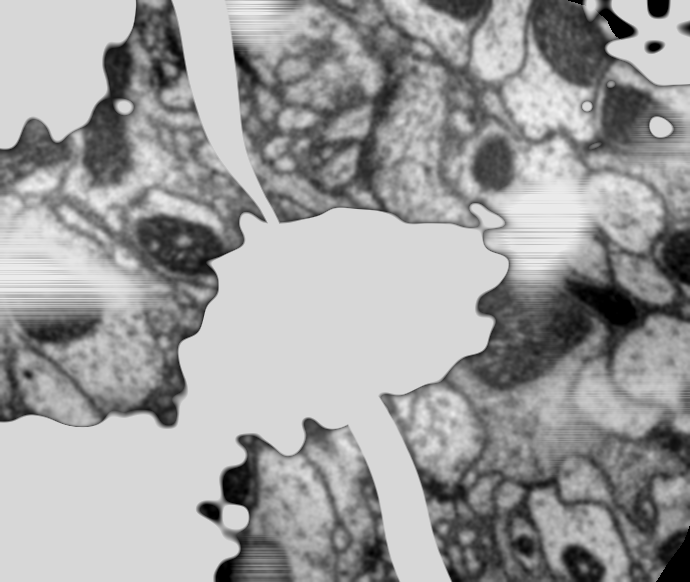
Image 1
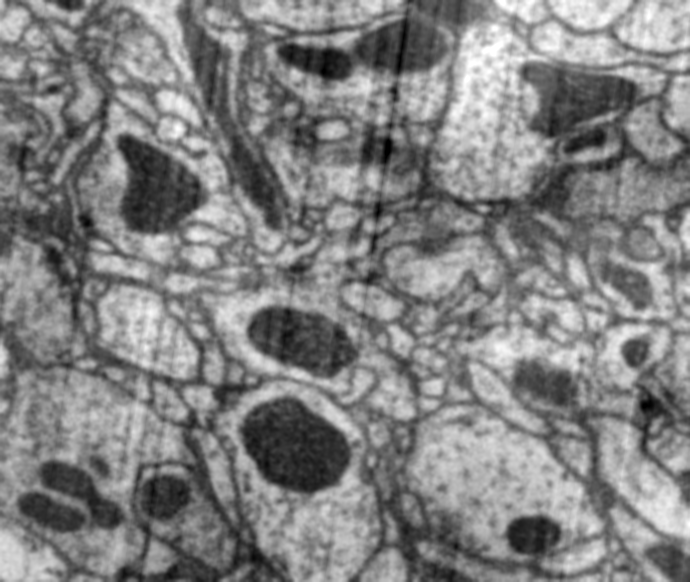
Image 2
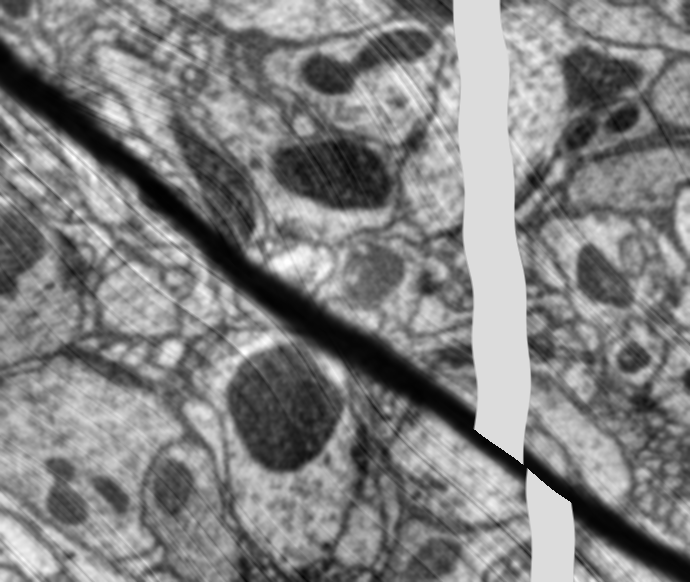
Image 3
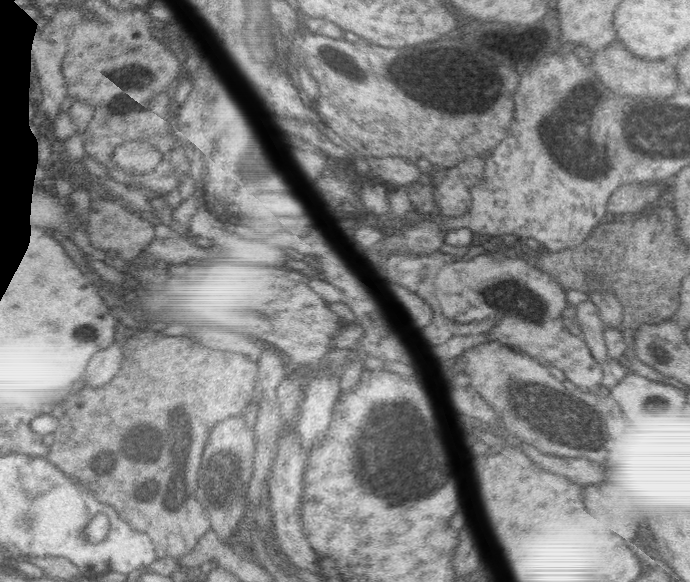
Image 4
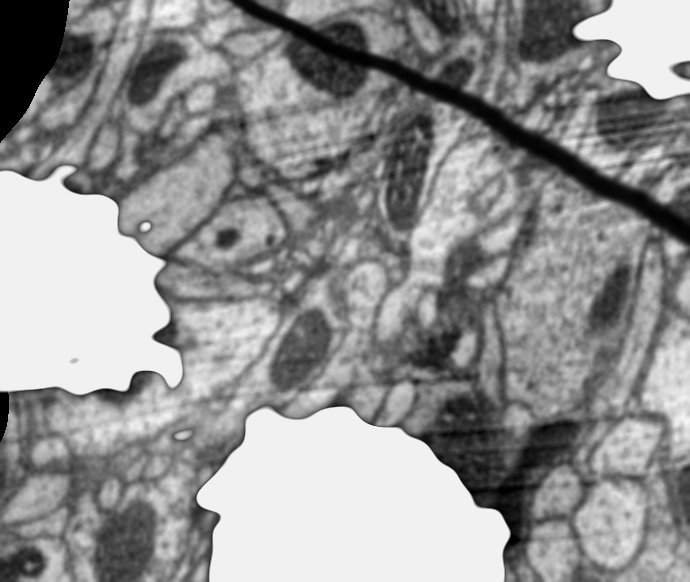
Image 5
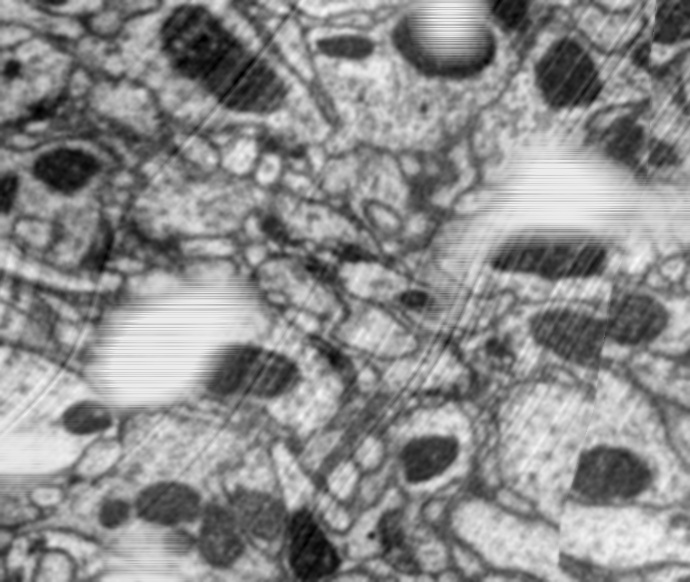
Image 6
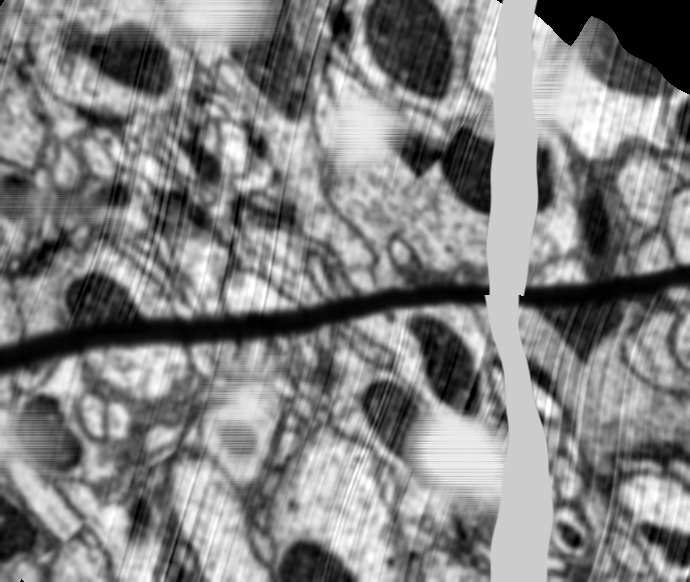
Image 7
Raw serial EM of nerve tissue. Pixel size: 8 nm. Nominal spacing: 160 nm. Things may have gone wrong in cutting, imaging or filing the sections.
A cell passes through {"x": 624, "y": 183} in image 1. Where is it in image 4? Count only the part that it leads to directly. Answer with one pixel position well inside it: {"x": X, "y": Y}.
{"x": 659, "y": 22}

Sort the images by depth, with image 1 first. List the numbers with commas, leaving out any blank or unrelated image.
1, 5, 7, 6, 4, 2, 3

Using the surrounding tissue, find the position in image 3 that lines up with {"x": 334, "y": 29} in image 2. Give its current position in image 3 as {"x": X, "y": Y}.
{"x": 305, "y": 32}

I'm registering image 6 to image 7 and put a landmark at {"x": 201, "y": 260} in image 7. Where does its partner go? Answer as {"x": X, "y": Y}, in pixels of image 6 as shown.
{"x": 274, "y": 275}

